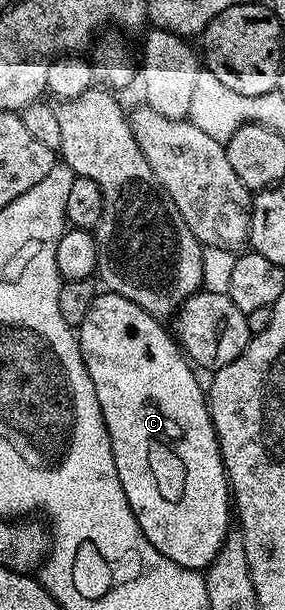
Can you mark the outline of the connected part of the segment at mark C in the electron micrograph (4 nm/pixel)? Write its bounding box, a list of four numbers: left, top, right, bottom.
[76,290,232,570]

